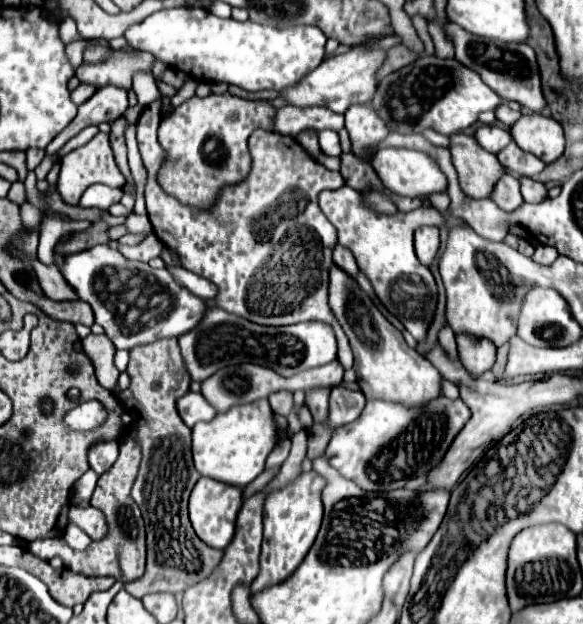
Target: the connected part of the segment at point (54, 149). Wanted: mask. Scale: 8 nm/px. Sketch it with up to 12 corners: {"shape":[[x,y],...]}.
{"shape":[[116,85],[100,87],[66,133],[60,133],[46,155],[56,155],[66,141],[88,125],[116,121],[128,107],[128,91]]}

